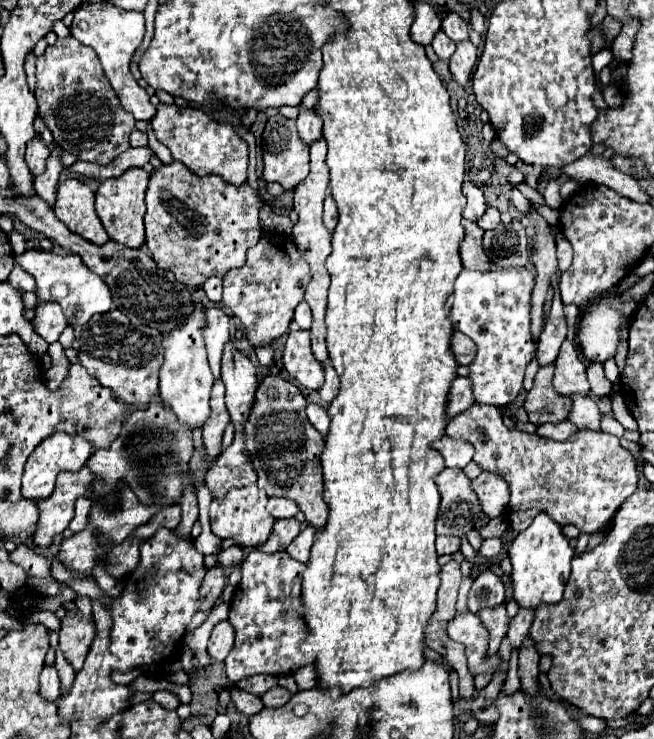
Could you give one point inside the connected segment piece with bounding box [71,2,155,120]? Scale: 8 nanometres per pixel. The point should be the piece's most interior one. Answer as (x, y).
(114, 33)

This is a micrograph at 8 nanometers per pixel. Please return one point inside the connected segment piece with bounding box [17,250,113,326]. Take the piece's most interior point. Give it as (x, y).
(81, 293)

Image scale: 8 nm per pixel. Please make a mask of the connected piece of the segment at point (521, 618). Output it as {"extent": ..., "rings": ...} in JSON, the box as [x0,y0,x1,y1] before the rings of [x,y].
{"extent":[507,608,533,650],"rings":[[[519,608],[519,614],[511,620],[509,632],[507,632],[507,638],[515,650],[519,650],[521,644],[529,638],[531,622],[533,622],[533,612],[527,608]]]}

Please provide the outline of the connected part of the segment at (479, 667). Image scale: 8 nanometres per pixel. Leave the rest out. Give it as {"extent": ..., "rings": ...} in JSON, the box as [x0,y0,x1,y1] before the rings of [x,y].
{"extent":[447,612,499,674],"rings":[[[459,612],[447,626],[449,636],[455,642],[465,644],[467,648],[467,660],[469,660],[469,670],[471,674],[481,674],[489,668],[497,670],[499,668],[499,656],[487,658],[487,630],[481,624],[479,616],[473,612]]]}

